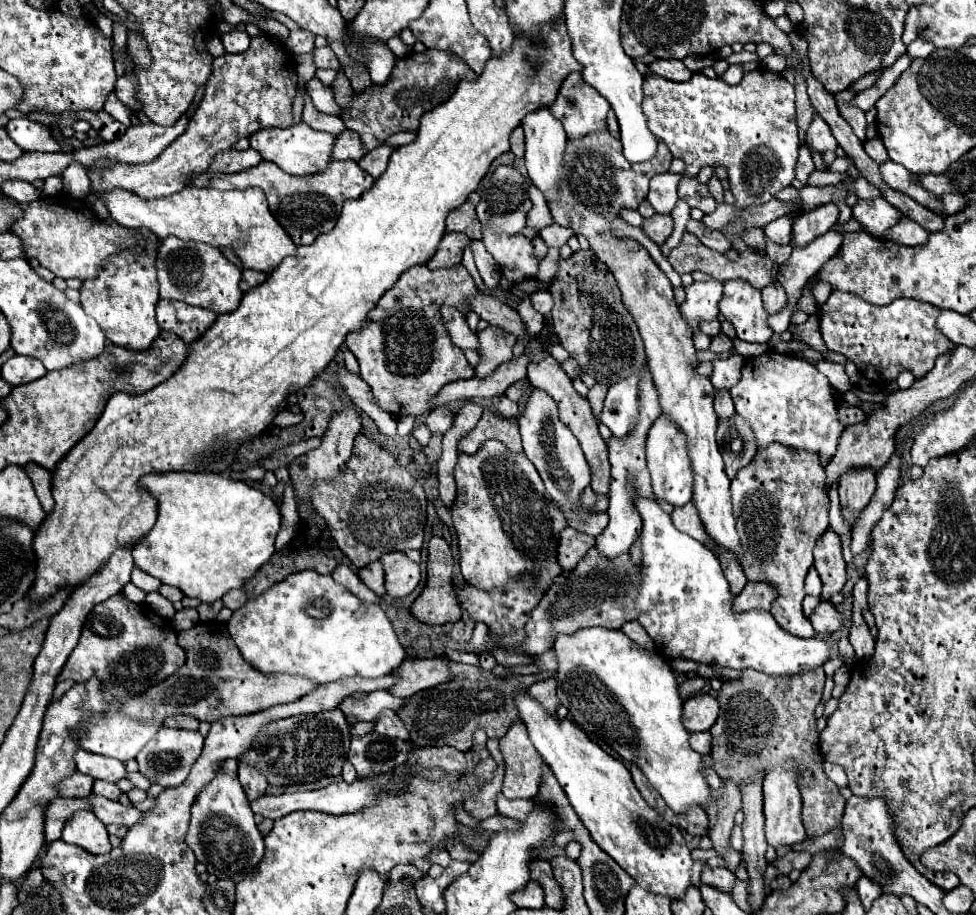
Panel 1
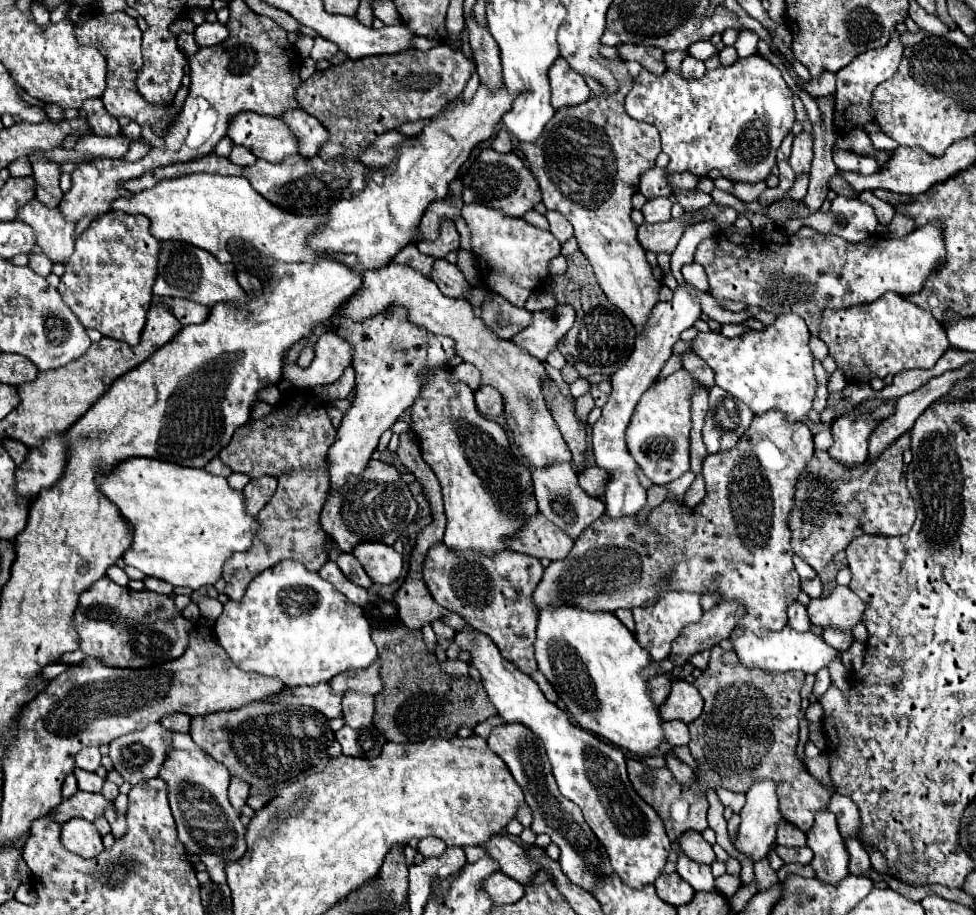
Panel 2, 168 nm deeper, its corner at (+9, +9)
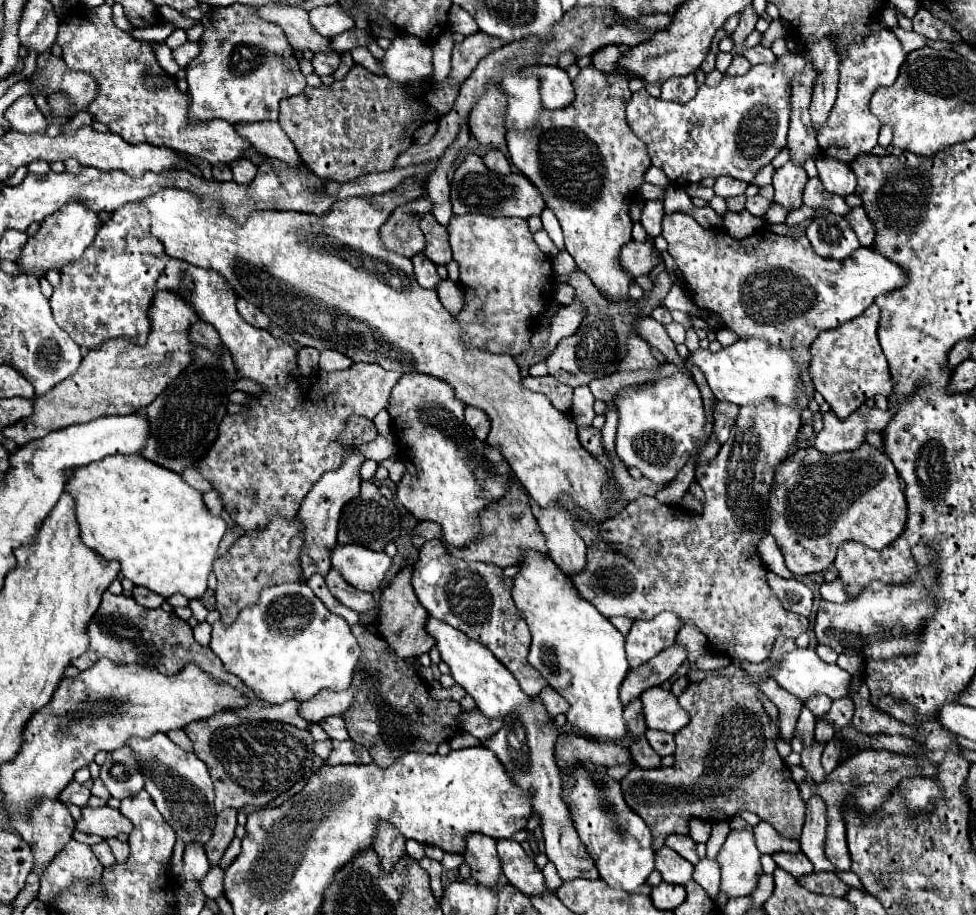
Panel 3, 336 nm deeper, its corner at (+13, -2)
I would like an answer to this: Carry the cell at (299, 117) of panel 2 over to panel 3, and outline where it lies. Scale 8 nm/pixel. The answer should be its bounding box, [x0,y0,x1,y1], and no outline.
[236,120,300,166]

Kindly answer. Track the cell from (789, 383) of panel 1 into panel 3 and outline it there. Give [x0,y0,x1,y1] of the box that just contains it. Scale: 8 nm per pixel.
[688,338,798,406]

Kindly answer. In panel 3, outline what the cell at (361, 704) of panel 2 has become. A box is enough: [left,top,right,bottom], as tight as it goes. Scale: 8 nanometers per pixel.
[320,716,348,740]

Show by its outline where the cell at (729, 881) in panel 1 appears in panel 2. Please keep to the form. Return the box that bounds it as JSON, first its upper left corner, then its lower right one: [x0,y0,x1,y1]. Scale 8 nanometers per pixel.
[678,831,714,865]

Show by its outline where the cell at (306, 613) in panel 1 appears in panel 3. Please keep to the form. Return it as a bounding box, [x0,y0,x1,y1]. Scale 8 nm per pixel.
[210,582,362,704]

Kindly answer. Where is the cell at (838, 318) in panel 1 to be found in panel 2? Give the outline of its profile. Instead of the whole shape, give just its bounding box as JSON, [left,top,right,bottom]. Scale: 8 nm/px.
[820,293,948,383]

